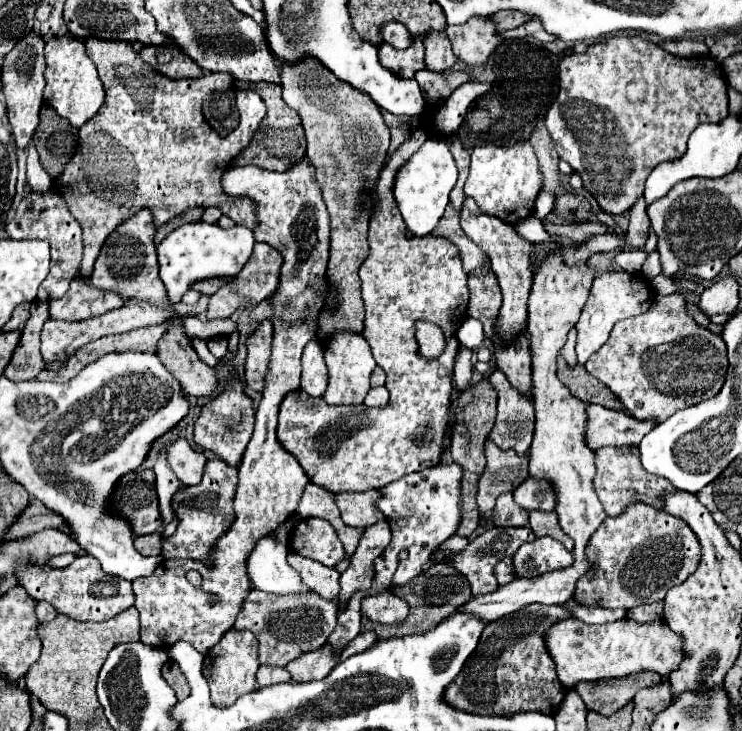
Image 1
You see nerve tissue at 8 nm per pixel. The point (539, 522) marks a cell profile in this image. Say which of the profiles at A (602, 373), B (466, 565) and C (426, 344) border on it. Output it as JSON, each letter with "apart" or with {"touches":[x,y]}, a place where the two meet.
{"A":"apart","B":{"touches":[531,530]},"C":"apart"}

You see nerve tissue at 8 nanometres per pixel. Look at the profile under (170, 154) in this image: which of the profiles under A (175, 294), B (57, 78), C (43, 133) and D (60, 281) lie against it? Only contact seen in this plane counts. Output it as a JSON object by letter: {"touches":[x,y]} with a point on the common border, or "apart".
{"A":{"touches":[244,226]},"B":{"touches":[100,80]},"C":{"touches":[72,157]},"D":{"touches":[76,220]}}

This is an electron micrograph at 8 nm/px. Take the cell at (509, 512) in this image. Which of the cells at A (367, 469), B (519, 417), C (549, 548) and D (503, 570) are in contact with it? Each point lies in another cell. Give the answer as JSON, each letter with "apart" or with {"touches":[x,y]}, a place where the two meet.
{"A":"apart","B":"apart","C":"apart","D":"apart"}

